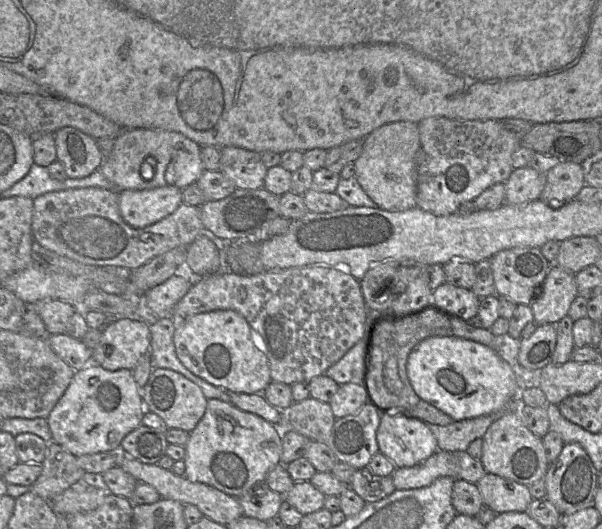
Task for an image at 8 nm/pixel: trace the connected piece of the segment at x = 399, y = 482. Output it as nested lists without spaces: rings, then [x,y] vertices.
[[[437,450],[420,464],[396,468],[391,476],[397,490],[421,488],[442,476],[457,479],[457,461],[452,452]]]

